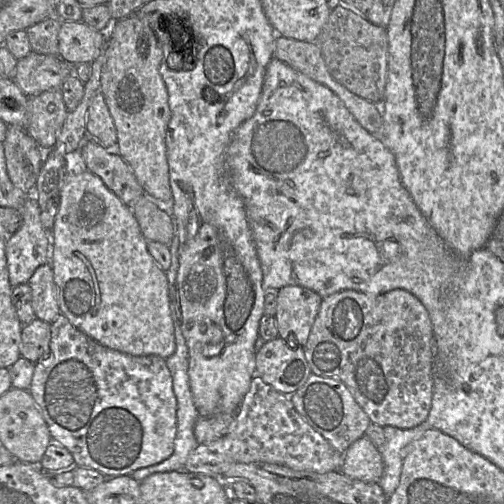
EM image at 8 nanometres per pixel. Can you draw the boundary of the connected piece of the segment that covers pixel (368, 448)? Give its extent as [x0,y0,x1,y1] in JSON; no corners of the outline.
[340,436,384,483]

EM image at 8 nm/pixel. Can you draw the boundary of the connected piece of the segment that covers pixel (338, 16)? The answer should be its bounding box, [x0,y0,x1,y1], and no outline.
[316,2,388,103]

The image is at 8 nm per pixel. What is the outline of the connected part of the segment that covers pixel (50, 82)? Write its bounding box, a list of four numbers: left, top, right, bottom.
[13,51,74,96]

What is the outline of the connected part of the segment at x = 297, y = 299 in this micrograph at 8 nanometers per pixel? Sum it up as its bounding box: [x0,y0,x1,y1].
[275,285,322,347]

